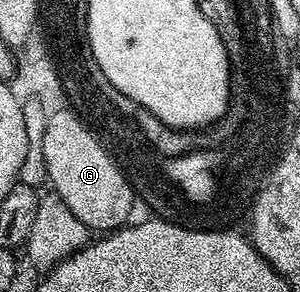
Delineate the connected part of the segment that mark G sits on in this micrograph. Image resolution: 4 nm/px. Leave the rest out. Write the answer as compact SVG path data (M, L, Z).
M73 109L53 111L44 128L43 160L53 193L91 232L113 232L131 221L136 193L125 171L102 146L100 138Z

